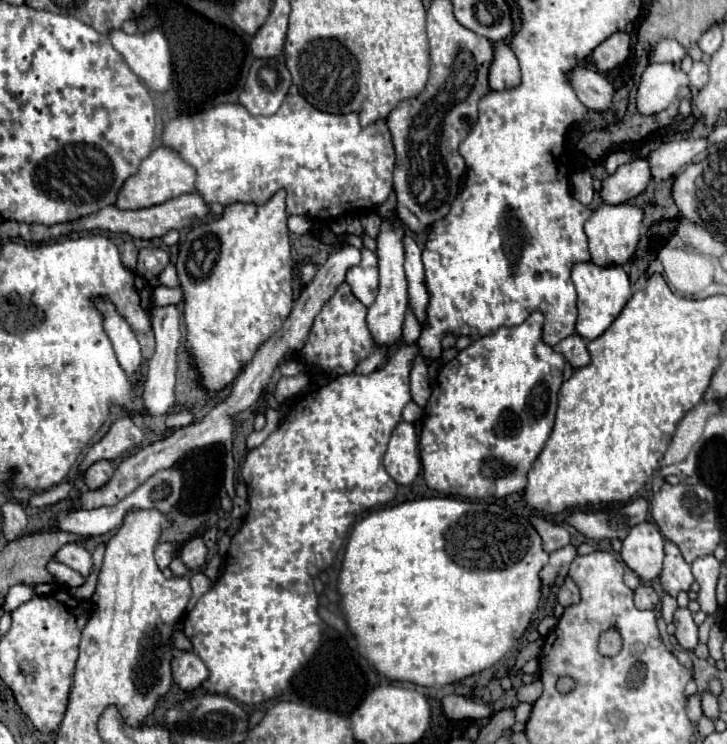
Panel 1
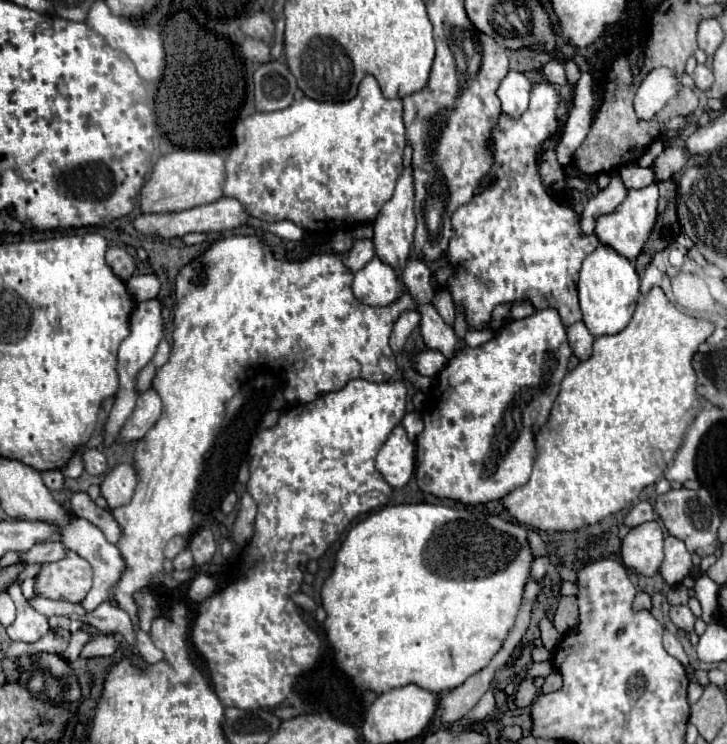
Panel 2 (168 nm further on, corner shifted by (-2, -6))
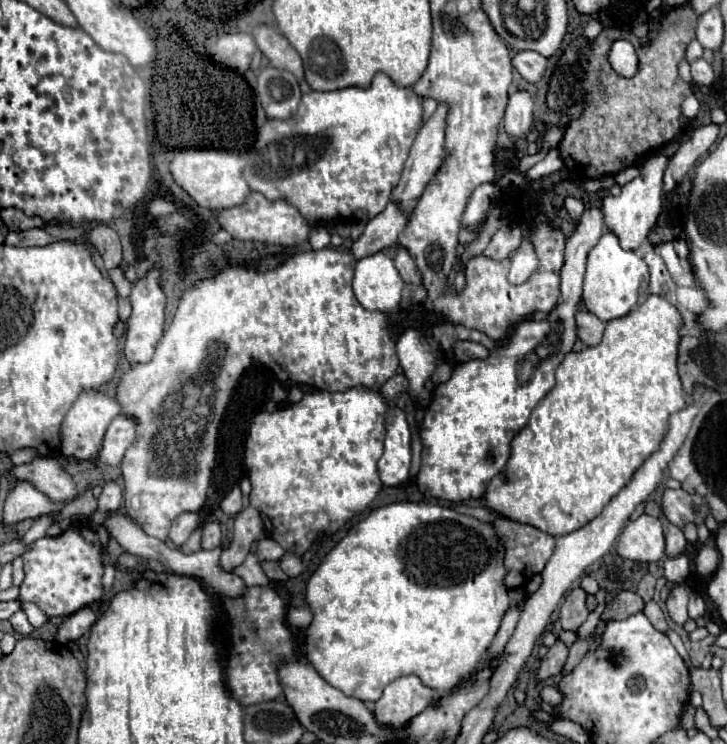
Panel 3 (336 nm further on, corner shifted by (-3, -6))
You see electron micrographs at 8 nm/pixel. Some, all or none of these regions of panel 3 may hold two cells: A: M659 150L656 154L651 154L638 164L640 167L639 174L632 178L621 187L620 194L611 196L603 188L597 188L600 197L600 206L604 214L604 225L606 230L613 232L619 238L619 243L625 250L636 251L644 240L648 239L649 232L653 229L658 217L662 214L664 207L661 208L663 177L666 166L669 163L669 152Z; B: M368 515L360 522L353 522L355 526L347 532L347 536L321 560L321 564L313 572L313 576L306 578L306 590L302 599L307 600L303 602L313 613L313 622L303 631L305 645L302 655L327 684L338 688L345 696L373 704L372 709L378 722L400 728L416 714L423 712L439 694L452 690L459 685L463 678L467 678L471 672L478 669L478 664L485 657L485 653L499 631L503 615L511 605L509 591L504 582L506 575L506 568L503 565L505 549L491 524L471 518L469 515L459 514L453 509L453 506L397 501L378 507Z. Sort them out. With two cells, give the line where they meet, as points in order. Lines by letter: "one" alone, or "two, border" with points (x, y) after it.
A: one
B: two, border (438, 694), (430, 687), (424, 685), (416, 675), (401, 675), (383, 689), (373, 704)

